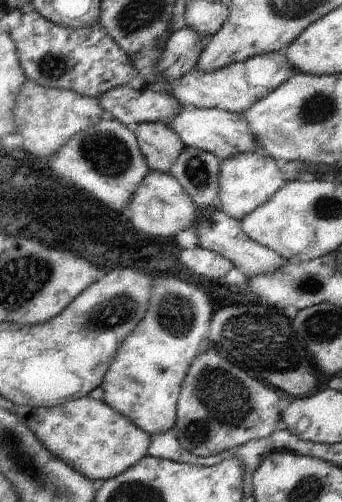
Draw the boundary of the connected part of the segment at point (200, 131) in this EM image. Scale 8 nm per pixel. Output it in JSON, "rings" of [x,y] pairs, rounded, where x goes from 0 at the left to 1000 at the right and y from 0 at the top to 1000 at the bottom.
{"rings":[[[523,211],[518,231],[497,237],[488,251],[526,275],[538,293],[564,293],[617,305],[640,319],[678,313],[693,305],[751,303],[757,293],[702,227],[637,215]]]}

